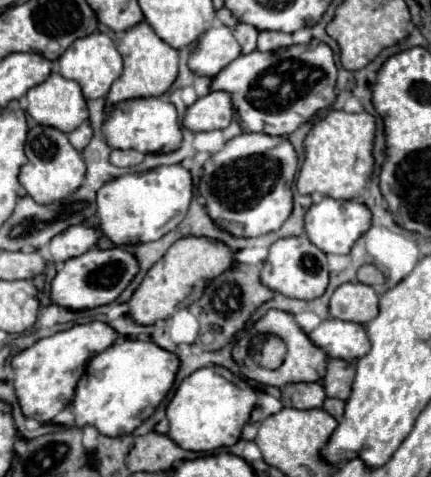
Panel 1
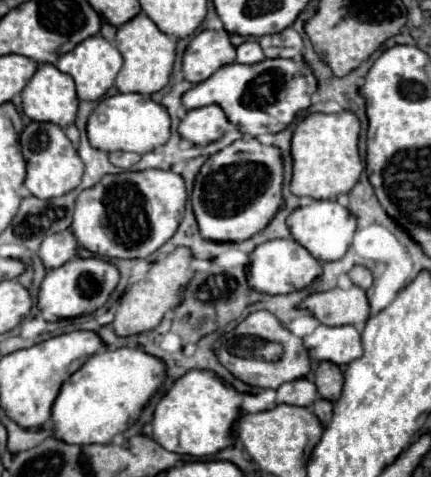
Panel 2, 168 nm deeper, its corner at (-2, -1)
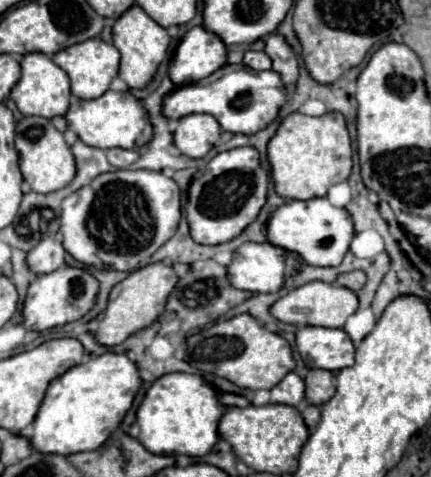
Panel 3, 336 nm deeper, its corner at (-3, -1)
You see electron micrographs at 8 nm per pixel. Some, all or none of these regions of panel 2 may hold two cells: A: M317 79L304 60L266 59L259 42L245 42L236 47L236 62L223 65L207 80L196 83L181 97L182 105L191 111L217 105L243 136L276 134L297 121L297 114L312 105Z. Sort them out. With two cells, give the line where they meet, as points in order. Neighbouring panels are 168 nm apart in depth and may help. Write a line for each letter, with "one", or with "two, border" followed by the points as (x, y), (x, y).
A: two, border (265, 59), (255, 64), (236, 62)

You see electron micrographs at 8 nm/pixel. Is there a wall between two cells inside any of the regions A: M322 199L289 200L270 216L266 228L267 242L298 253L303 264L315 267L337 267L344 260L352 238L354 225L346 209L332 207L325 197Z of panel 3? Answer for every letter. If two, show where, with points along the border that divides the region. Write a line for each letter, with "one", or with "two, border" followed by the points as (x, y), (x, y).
A: one

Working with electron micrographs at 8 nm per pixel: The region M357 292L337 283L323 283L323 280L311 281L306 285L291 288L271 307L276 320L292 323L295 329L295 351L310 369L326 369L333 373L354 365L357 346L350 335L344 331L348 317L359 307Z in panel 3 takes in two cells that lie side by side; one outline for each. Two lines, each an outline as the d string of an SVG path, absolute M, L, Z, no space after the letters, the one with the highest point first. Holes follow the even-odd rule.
M323 280L311 281L306 285L291 288L286 296L282 297L271 307L271 313L276 320L292 323L292 328L301 326L319 326L324 328L343 328L348 317L359 307L357 292L337 283L323 283Z
M301 326L295 329L295 351L310 369L336 373L354 365L356 349L344 328Z

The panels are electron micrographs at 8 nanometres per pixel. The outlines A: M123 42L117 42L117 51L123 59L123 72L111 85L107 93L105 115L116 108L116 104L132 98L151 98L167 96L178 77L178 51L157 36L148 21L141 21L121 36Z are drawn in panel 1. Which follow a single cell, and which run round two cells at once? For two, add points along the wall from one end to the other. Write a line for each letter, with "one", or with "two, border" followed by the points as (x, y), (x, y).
A: one

